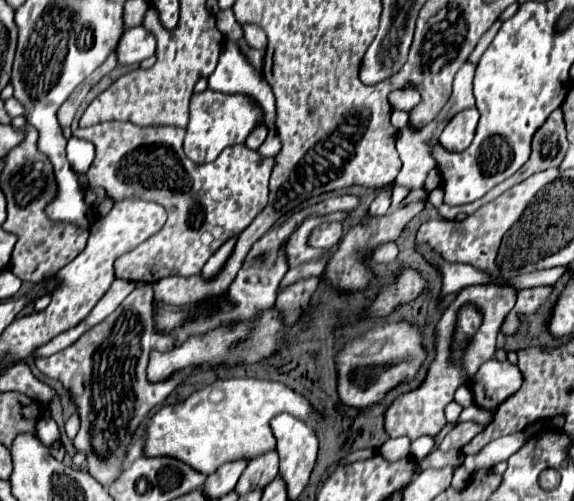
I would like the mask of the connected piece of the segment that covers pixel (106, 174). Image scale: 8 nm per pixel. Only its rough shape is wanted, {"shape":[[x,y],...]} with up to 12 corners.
{"shape":[[98,123],[88,183],[166,225],[116,279],[196,275],[266,207],[276,163],[246,145],[198,165],[184,131]]}

